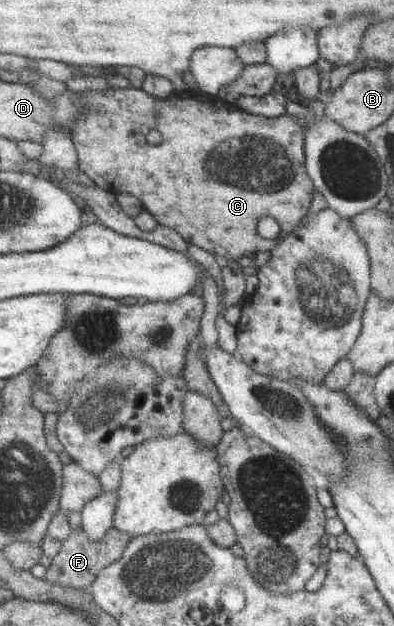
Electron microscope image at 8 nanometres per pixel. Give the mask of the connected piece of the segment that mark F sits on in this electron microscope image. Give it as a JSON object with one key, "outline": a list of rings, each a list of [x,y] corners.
{"outline":[[[83,526],[80,530],[74,528],[68,535],[68,538],[61,542],[58,554],[51,559],[51,564],[47,568],[45,579],[48,582],[53,582],[60,586],[89,589],[101,570],[104,570],[114,561],[122,558],[122,555],[132,538],[132,535],[114,527],[112,530],[108,530],[99,541],[93,541],[86,530],[84,530]]]}

